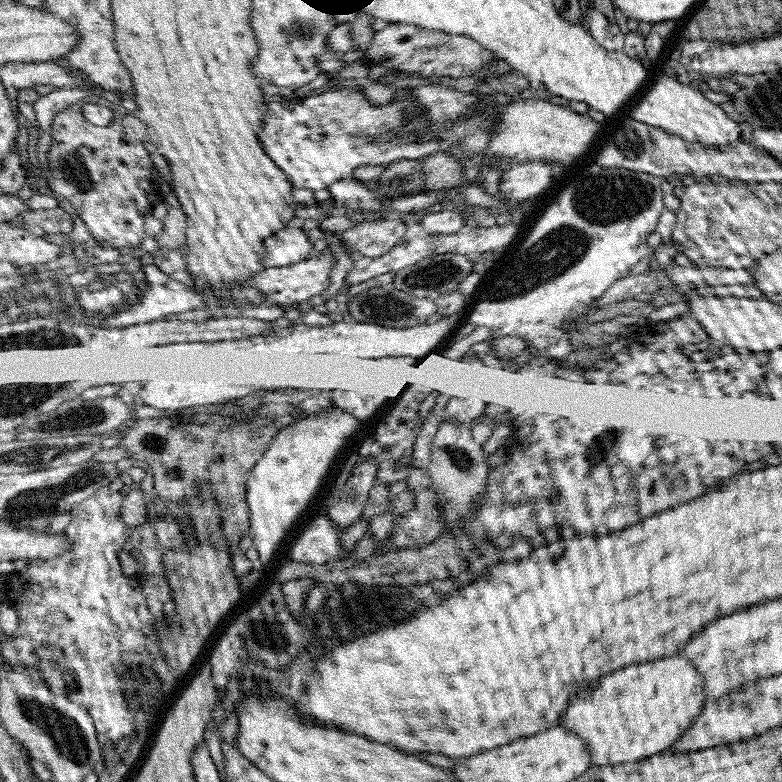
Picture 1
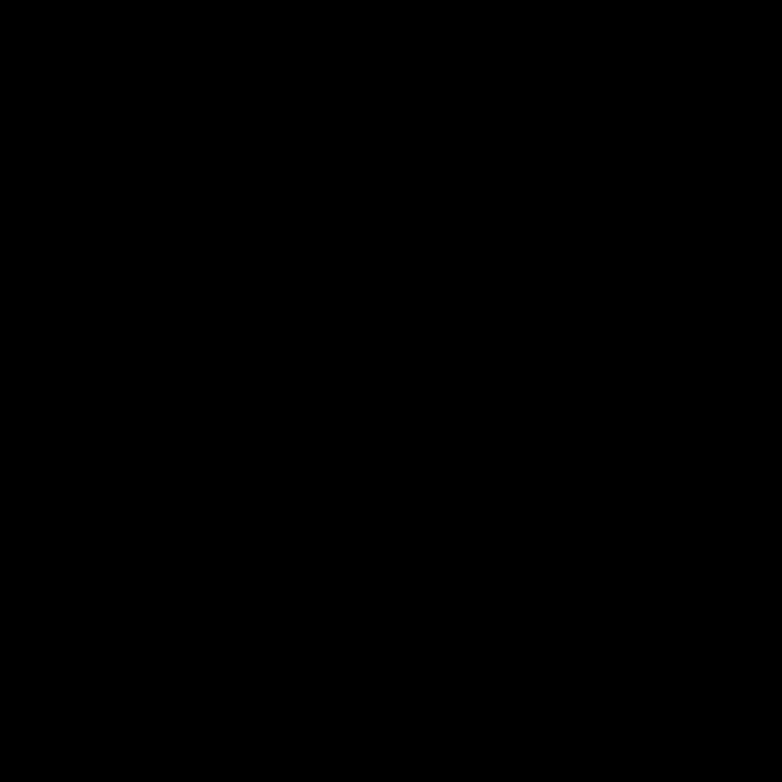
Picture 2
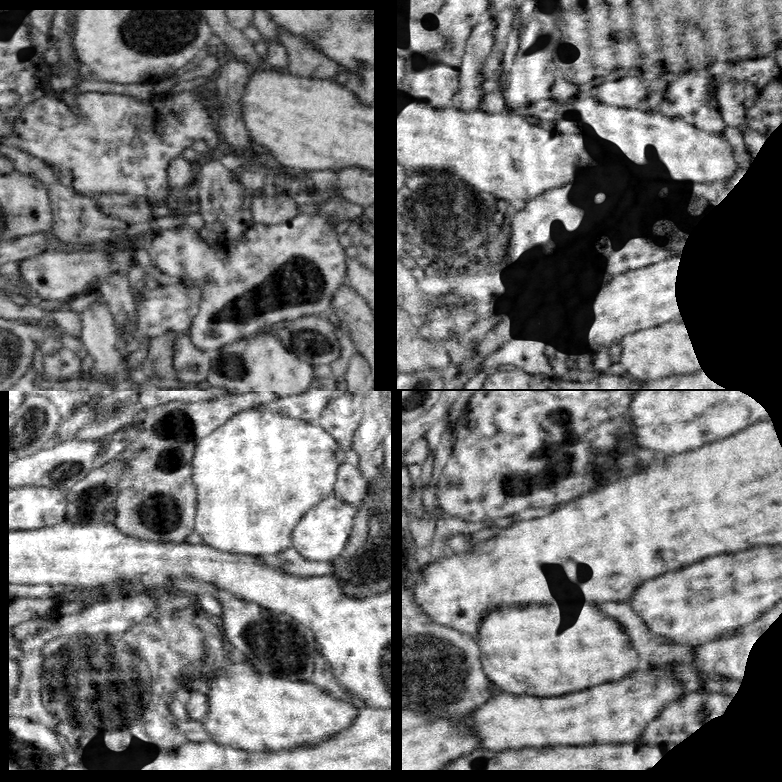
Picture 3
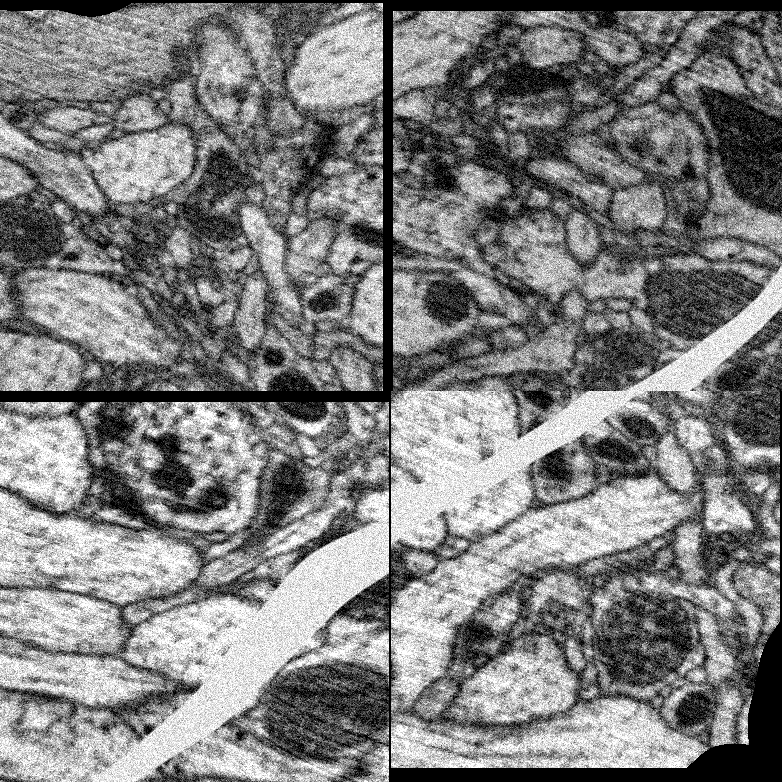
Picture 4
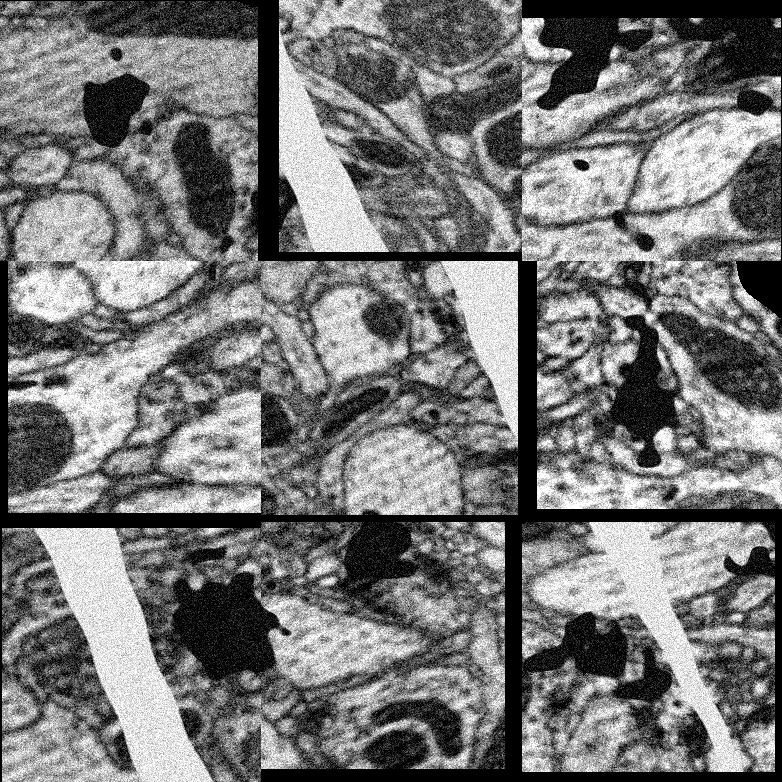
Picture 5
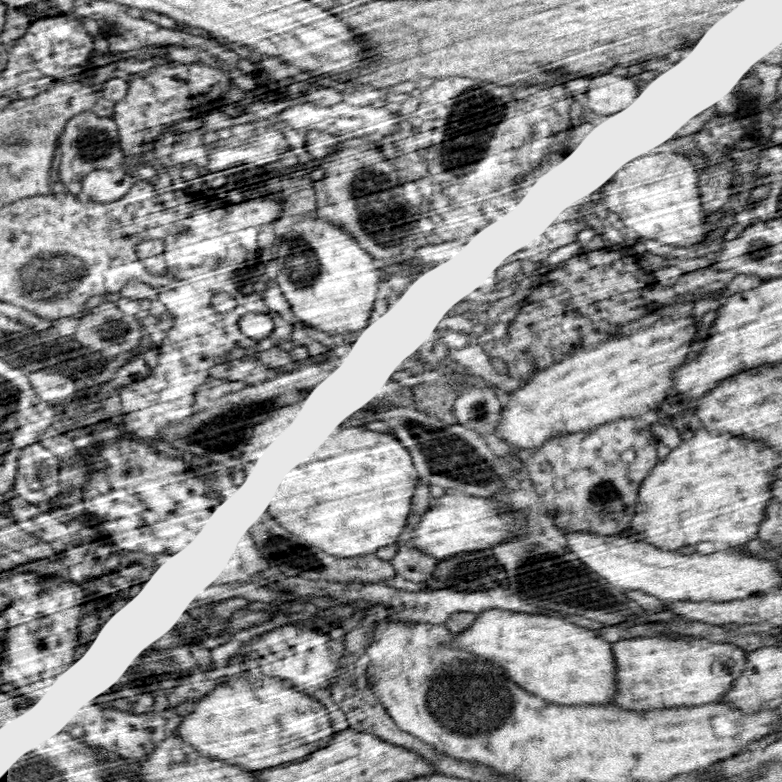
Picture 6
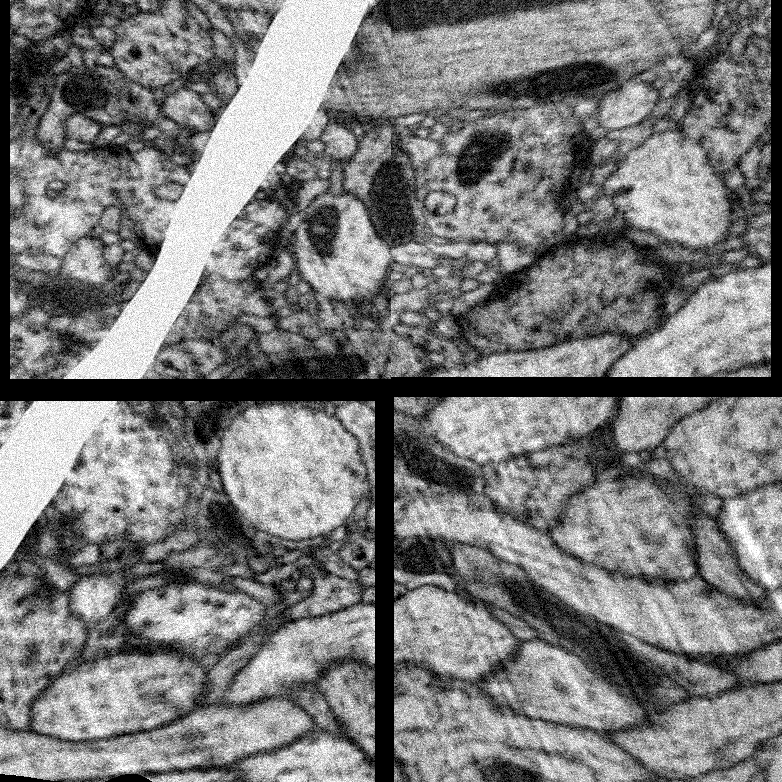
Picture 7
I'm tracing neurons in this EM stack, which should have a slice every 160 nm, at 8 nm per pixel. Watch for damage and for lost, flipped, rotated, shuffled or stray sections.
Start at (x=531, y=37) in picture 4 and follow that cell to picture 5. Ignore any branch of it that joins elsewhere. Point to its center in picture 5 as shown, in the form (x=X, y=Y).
(x=561, y=309)

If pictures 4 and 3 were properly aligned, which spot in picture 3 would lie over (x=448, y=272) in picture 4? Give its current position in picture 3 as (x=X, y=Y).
(x=224, y=326)

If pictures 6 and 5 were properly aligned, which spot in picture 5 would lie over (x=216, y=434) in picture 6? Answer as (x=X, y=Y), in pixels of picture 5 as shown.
(x=477, y=456)

